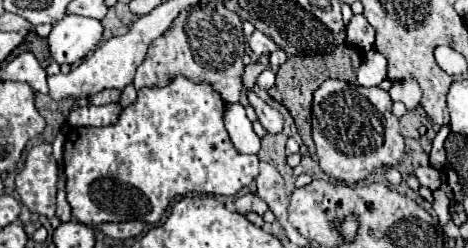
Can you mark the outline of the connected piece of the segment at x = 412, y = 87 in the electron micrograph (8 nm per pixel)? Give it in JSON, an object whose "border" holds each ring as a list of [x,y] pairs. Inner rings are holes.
{"border":[[[400,80],[400,82],[392,82],[390,90],[388,90],[392,100],[400,100],[406,104],[408,110],[416,108],[420,98],[422,98],[422,90],[418,86],[416,80]]]}

